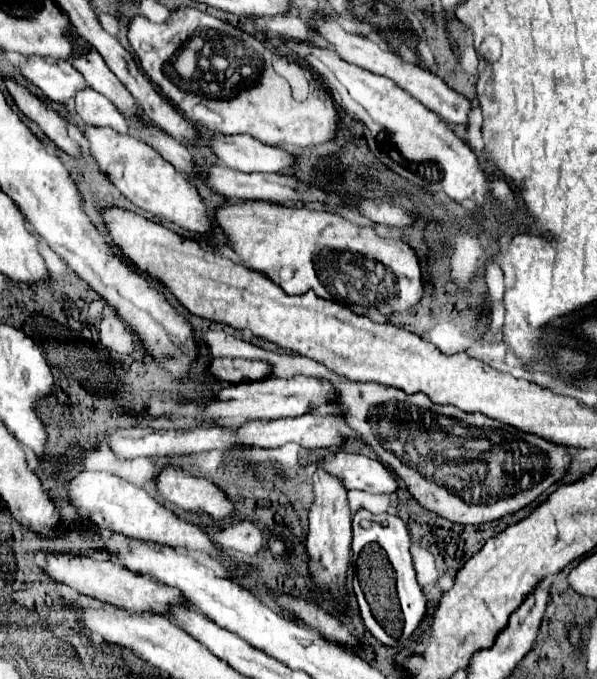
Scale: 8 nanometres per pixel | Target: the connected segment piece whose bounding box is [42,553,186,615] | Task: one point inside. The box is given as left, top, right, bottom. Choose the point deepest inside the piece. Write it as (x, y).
(109, 582)

